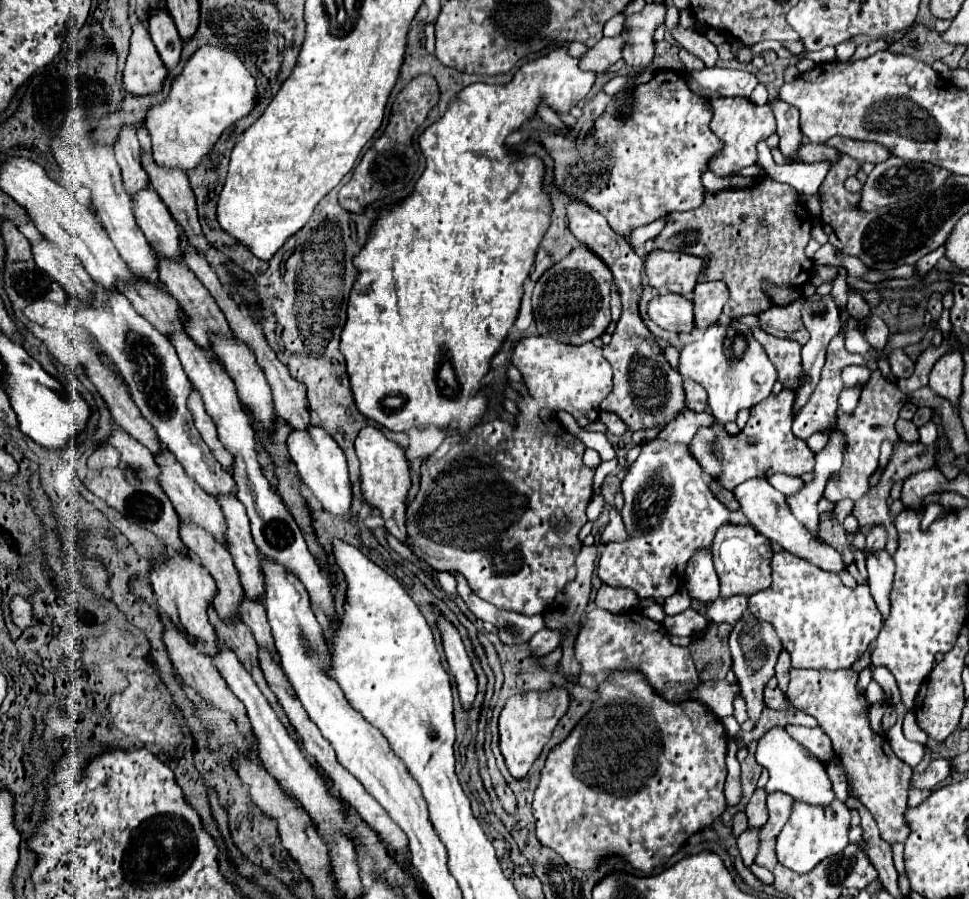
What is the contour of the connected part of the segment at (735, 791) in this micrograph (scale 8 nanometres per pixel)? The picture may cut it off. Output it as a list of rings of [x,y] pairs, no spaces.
[[[733,739],[728,740],[726,755],[727,777],[724,785],[724,794],[728,806],[735,807],[742,798],[740,778],[740,763],[736,759],[739,747]]]

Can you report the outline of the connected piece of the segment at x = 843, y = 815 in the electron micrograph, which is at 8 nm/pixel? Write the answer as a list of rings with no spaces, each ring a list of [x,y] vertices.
[[[834,799],[828,807],[816,807],[802,801],[794,801],[792,815],[778,835],[776,857],[784,867],[796,873],[810,873],[822,859],[844,851],[844,847],[848,845],[848,827],[850,809],[838,799]]]

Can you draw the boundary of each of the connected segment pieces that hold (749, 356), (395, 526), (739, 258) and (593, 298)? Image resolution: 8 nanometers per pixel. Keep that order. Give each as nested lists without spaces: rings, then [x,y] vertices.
[[[726,319],[710,325],[698,341],[680,351],[678,371],[706,389],[708,407],[712,411],[714,425],[718,427],[726,427],[726,423],[736,421],[740,409],[752,409],[764,401],[778,379],[776,367],[770,363],[766,351],[754,339],[750,329],[738,321]]]
[[[364,427],[364,429],[360,429],[360,433],[356,437],[356,455],[360,461],[360,489],[362,489],[364,501],[380,511],[388,533],[406,545],[404,509],[406,509],[406,495],[410,491],[412,481],[410,481],[408,459],[406,459],[404,449],[400,445],[388,441],[380,429]]]
[[[764,179],[764,181],[758,181],[754,185],[748,185],[744,189],[724,189],[724,191],[718,191],[718,193],[712,193],[712,191],[704,191],[704,203],[702,207],[698,209],[692,209],[692,211],[684,211],[684,213],[670,213],[666,215],[666,227],[654,237],[654,245],[656,249],[662,249],[662,251],[674,251],[674,253],[686,253],[686,255],[694,255],[694,257],[700,257],[704,259],[704,269],[700,271],[700,277],[698,281],[724,281],[728,291],[730,291],[730,297],[724,305],[724,315],[726,317],[742,317],[742,315],[756,315],[760,309],[768,309],[768,305],[772,305],[770,297],[764,293],[762,289],[762,279],[770,279],[774,281],[776,285],[780,287],[800,287],[804,285],[810,277],[812,277],[812,269],[814,269],[814,263],[804,255],[804,247],[808,245],[810,241],[810,229],[812,229],[812,221],[810,217],[806,217],[806,213],[802,211],[802,207],[798,205],[798,201],[794,199],[796,197],[796,191],[790,187],[790,185],[784,185],[784,183],[776,183],[772,179]]]
[[[584,245],[576,247],[566,259],[554,263],[534,285],[532,311],[538,333],[572,345],[590,343],[610,325],[610,269]]]

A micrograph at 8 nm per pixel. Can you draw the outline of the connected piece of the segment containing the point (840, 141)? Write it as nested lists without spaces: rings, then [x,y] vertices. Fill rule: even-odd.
[[[832,137],[828,141],[828,145],[838,149],[844,155],[850,155],[858,163],[864,163],[864,161],[882,163],[890,157],[888,149],[884,149],[882,145],[876,145],[876,143],[868,143],[868,141],[852,141],[852,139],[846,139],[846,137]]]

